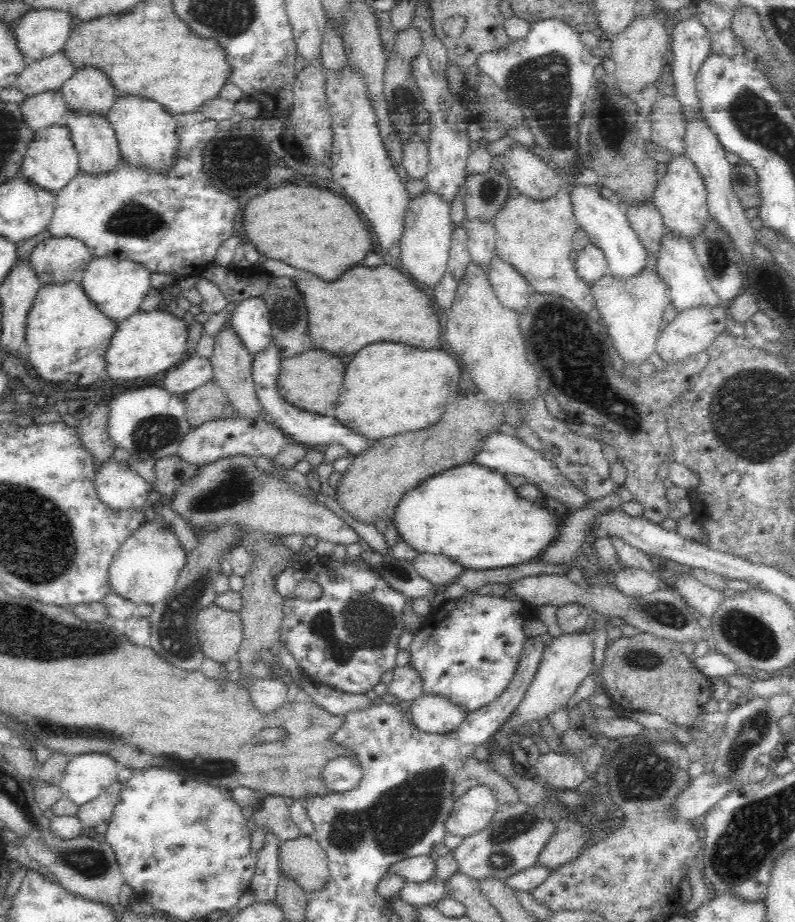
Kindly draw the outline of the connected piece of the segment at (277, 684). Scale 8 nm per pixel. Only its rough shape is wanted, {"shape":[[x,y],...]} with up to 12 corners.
{"shape":[[254,677],[242,685],[260,712],[288,701],[287,681]]}

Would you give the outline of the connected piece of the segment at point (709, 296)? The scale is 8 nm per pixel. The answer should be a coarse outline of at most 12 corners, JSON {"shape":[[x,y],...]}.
{"shape":[[665,229],[656,269],[677,313],[722,304],[692,240]]}

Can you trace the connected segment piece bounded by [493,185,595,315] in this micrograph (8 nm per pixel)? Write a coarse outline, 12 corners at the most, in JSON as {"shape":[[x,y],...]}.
{"shape":[[566,185],[508,198],[495,252],[536,293],[595,300],[570,253],[579,231]]}

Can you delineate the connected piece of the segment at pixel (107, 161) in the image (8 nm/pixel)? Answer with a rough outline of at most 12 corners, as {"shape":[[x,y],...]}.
{"shape":[[68,111],[80,171],[115,169],[121,156],[107,116]]}

